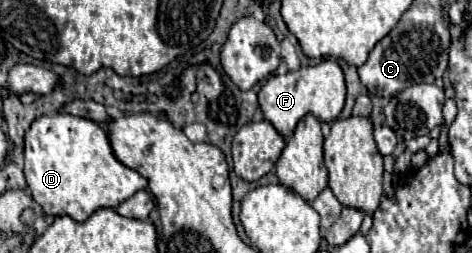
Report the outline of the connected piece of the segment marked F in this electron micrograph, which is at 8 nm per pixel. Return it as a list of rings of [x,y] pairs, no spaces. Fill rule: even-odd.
[[[321,61],[313,67],[301,67],[285,75],[271,75],[259,91],[259,109],[263,117],[287,139],[293,135],[295,125],[305,115],[315,115],[323,123],[331,123],[339,117],[345,103],[345,79],[343,71],[335,61]]]

